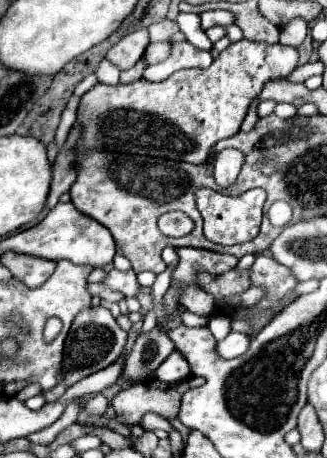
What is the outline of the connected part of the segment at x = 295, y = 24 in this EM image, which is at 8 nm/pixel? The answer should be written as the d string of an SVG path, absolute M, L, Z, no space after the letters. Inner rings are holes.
M296 18L282 27L279 35L279 43L292 47L298 47L303 43L308 32L308 23L303 19Z

